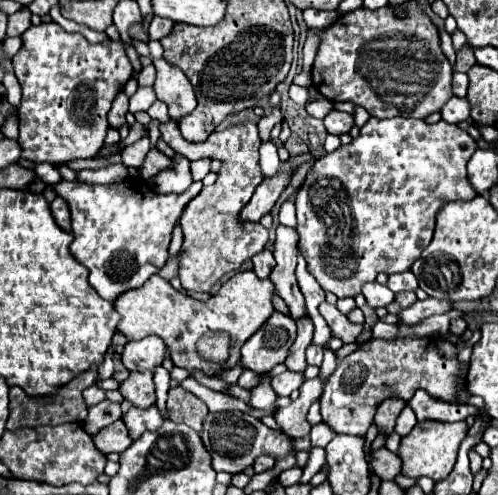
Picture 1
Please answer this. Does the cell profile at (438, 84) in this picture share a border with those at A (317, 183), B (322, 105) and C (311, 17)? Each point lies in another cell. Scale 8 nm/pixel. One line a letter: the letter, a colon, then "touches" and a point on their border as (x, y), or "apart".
A: touches (397, 116)
B: touches (328, 99)
C: touches (329, 25)

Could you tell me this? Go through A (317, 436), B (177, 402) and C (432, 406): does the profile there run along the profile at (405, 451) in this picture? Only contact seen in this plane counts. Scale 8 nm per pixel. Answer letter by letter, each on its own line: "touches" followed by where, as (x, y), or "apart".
A: apart
B: apart
C: touches (441, 421)

